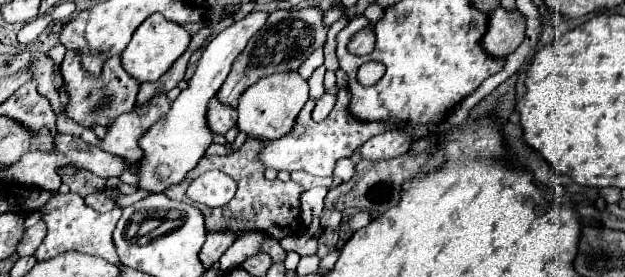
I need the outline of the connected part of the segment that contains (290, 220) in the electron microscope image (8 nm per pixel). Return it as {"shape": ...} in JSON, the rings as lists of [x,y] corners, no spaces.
{"shape":[[[248,138],[244,142],[244,146],[234,154],[234,156],[204,156],[198,166],[194,170],[190,170],[186,174],[186,178],[178,184],[170,184],[170,188],[164,190],[164,194],[172,200],[188,200],[186,196],[186,190],[188,190],[188,184],[194,176],[200,176],[208,170],[214,170],[214,168],[220,168],[222,172],[226,172],[228,176],[232,176],[238,184],[238,192],[236,196],[222,208],[210,208],[210,206],[204,206],[204,204],[198,204],[200,212],[204,214],[204,220],[206,220],[206,228],[208,232],[212,230],[224,230],[228,228],[230,232],[234,232],[236,236],[242,236],[244,232],[252,232],[252,230],[260,230],[260,232],[266,232],[268,236],[274,236],[274,238],[282,238],[282,236],[288,236],[288,234],[294,234],[298,228],[300,228],[300,194],[304,192],[302,186],[294,184],[292,180],[288,182],[282,182],[282,180],[266,180],[264,178],[264,166],[262,162],[258,162],[256,154],[258,154],[258,148],[260,148],[260,140],[256,138]]]}

